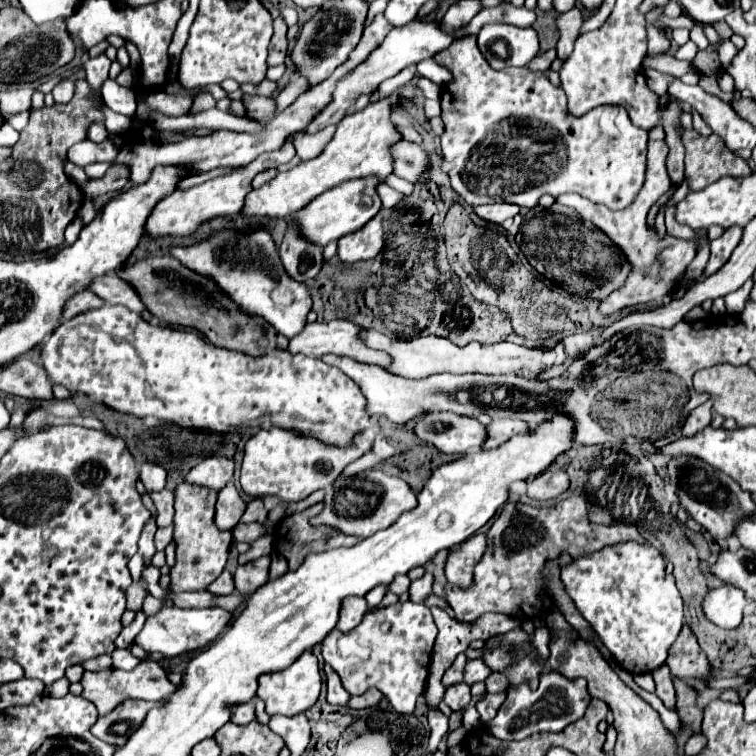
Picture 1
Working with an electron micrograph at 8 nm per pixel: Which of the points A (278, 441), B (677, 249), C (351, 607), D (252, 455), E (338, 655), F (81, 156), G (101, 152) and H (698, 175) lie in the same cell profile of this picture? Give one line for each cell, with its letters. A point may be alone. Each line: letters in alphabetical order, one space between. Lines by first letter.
A D
B
C
E
F G
H

